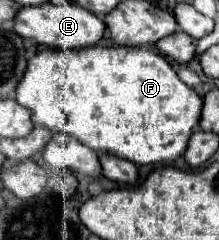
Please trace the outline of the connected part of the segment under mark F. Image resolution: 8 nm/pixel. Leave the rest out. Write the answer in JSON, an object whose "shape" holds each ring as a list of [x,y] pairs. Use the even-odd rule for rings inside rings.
{"shape":[[[90,46],[78,50],[46,48],[28,60],[24,78],[16,86],[16,102],[32,112],[32,122],[36,126],[72,134],[96,152],[114,154],[134,164],[172,162],[182,156],[202,112],[202,98],[176,76],[162,54],[144,46]]]}

